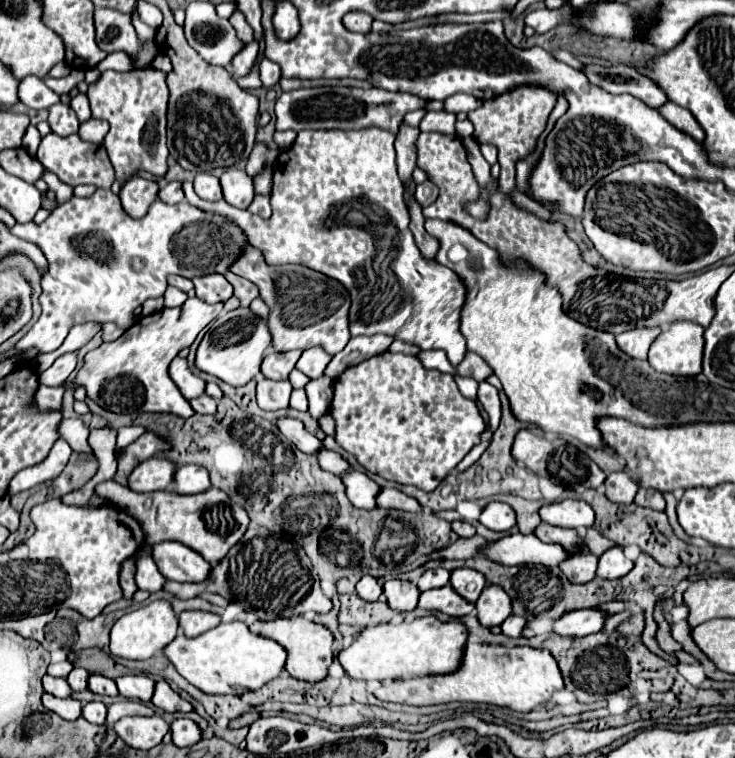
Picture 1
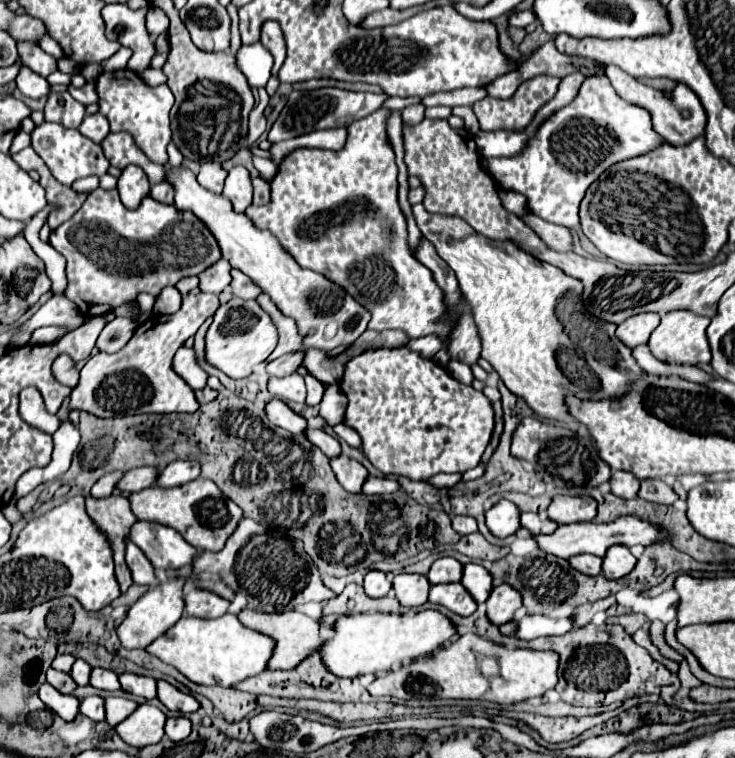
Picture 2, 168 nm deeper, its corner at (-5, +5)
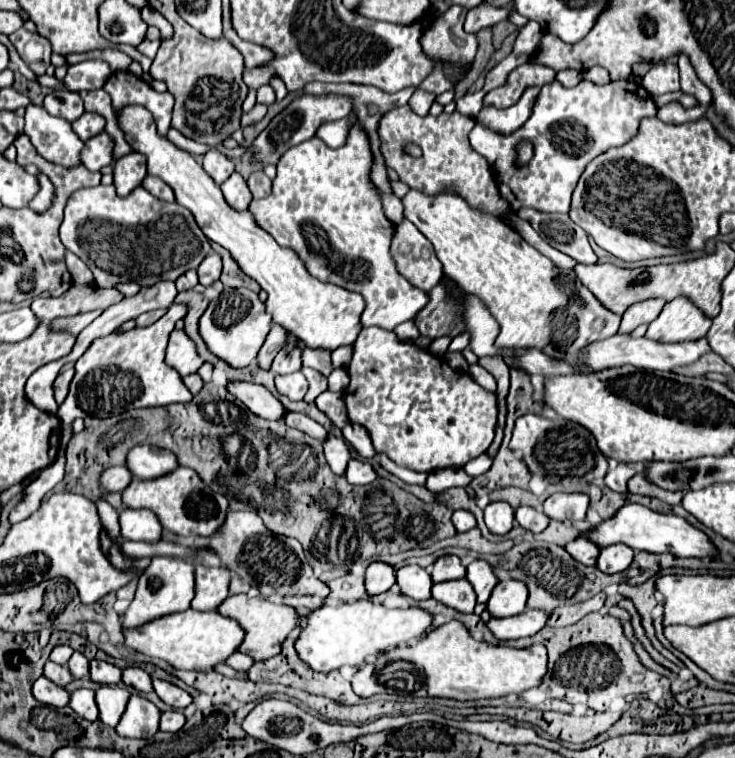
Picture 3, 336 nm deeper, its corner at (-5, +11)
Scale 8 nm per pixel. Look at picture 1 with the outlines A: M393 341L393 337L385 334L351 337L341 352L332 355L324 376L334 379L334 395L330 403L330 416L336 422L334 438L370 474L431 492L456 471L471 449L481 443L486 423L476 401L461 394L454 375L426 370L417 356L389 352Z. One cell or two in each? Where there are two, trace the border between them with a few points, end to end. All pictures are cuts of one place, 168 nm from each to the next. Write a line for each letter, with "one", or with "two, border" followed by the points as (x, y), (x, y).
A: two, border (387, 351), (377, 353), (350, 365), (334, 379)

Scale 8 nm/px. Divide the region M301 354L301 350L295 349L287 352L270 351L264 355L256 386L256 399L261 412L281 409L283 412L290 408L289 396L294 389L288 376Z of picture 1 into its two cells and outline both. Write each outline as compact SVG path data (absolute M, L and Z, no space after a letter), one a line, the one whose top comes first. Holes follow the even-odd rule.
M298 349L287 352L267 352L260 366L260 376L275 381L287 380L291 370L296 367L301 354L302 351Z
M259 376L257 378L256 399L261 412L265 410L285 411L290 408L289 396L291 396L291 382L289 379L283 381L269 380Z

